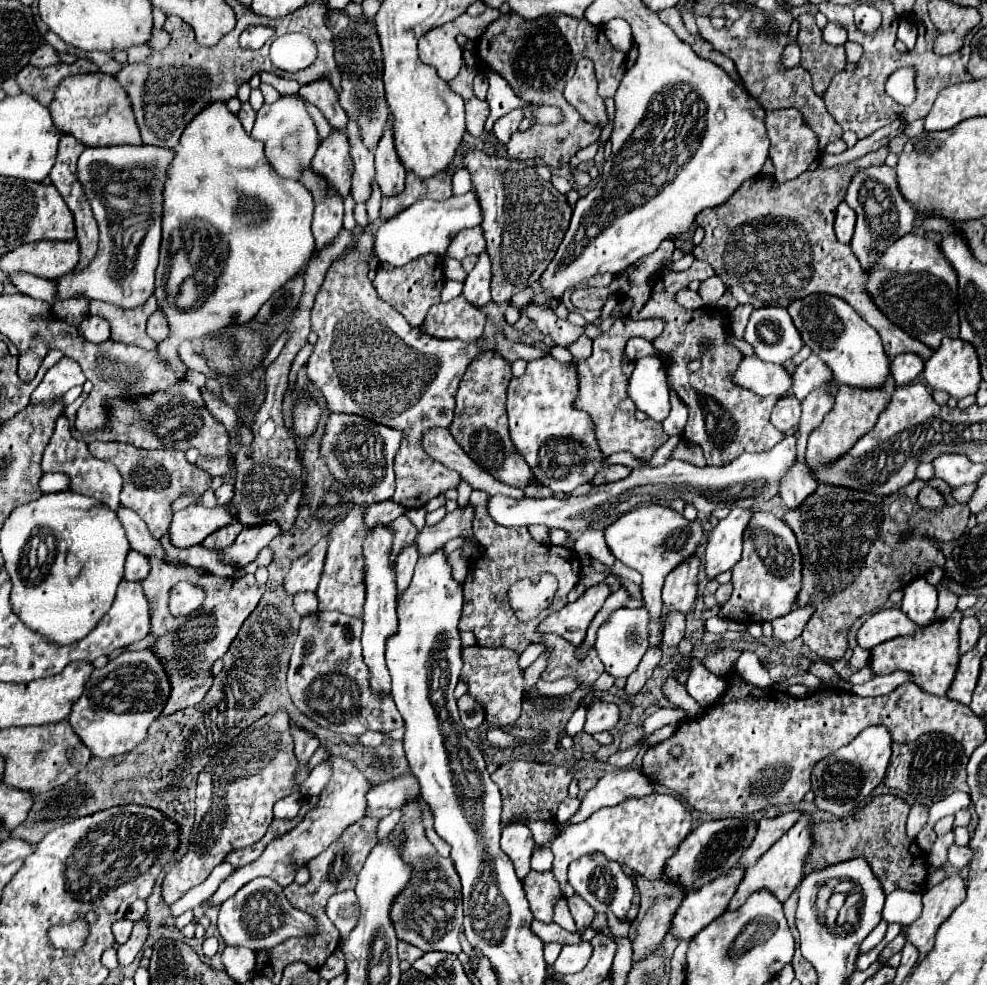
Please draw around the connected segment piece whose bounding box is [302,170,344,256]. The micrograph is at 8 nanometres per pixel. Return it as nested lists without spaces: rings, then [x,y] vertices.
[[[306,170],[306,174],[302,176],[302,184],[306,188],[312,190],[314,194],[314,220],[312,220],[312,232],[314,232],[314,240],[316,240],[316,248],[312,256],[318,256],[318,252],[332,244],[334,238],[338,236],[338,232],[342,230],[342,200],[334,198],[326,194],[326,190],[322,190],[322,186],[318,186],[318,182],[314,182],[314,178],[310,178],[310,170]]]

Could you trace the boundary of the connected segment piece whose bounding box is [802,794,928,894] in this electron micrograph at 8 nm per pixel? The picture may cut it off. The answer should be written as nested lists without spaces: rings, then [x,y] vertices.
[[[876,796],[870,804],[866,804],[858,816],[848,816],[844,820],[834,822],[816,822],[812,826],[812,840],[816,846],[806,856],[806,868],[802,878],[818,868],[826,868],[838,862],[846,862],[852,858],[864,858],[874,874],[880,878],[884,894],[894,890],[910,890],[922,894],[926,890],[926,868],[928,856],[926,852],[906,834],[906,818],[910,806],[896,796]]]

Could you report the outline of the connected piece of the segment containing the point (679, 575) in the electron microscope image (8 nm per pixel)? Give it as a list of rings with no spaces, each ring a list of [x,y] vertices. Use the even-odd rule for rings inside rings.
[[[694,554],[688,560],[684,560],[682,564],[678,564],[666,576],[666,582],[662,588],[662,602],[664,602],[662,622],[666,618],[666,610],[670,610],[670,608],[680,610],[684,614],[688,614],[692,610],[694,600],[696,600],[698,568],[700,568],[700,558]]]

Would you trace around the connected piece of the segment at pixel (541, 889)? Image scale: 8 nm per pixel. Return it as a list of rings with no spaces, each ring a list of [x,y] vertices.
[[[530,872],[524,882],[526,898],[536,920],[550,924],[554,914],[554,902],[560,896],[560,886],[552,872]]]

